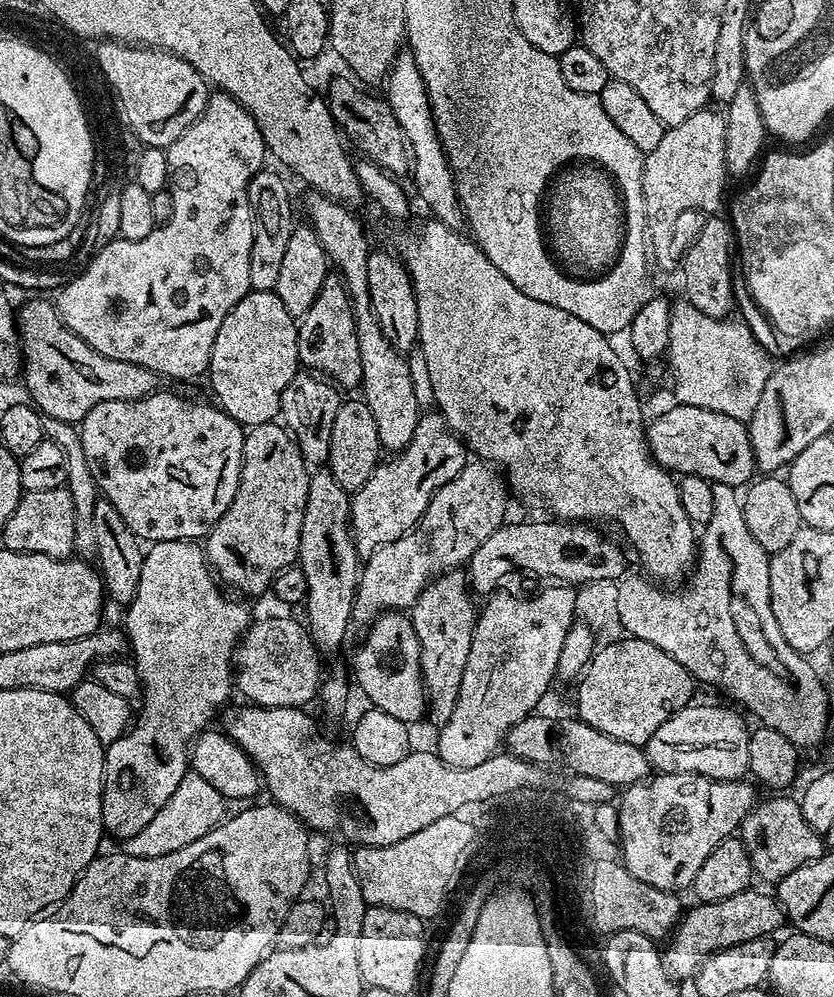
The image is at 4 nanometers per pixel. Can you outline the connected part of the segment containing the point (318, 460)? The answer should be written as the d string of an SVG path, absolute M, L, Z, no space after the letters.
M297 374L286 390L282 390L279 419L288 429L288 435L309 469L316 470L328 463L330 429L334 426L334 414L338 414L341 403L341 393L327 379L316 374Z

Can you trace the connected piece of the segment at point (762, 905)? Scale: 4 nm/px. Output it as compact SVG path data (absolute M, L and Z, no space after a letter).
M745 890L734 894L730 898L722 898L718 902L709 904L697 903L696 908L690 907L681 915L679 923L671 933L667 941L668 949L663 949L664 967L677 981L695 977L700 969L700 961L711 952L717 952L720 948L729 948L742 942L750 942L759 936L771 937L772 931L781 923L785 923L786 917L780 911L779 903L775 895L764 892L752 892Z

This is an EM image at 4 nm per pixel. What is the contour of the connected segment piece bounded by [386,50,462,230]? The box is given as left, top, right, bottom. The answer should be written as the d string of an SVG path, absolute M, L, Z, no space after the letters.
M401 50L396 53L396 60L393 61L388 70L386 85L388 84L388 93L386 99L389 106L392 107L394 118L397 119L398 126L402 128L404 140L408 144L410 153L410 177L416 183L416 192L420 195L420 200L429 208L431 215L440 220L447 228L459 229L462 224L462 213L460 211L460 199L456 196L456 180L452 177L452 168L448 165L448 156L444 153L444 147L440 142L440 135L436 129L436 123L432 117L432 107L426 94L426 86L422 82L422 76L418 66L414 62L411 51Z

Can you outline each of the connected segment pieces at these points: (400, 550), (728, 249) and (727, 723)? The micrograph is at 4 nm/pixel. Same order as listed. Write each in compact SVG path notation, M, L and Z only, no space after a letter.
M484 462L465 463L464 469L454 477L442 490L434 494L430 506L422 514L422 518L402 538L394 542L375 545L368 556L368 561L363 561L358 572L356 586L356 602L352 605L352 619L358 625L367 625L376 619L385 610L408 610L416 603L416 599L422 594L422 590L431 580L441 576L444 572L450 572L467 565L471 560L474 550L494 534L506 520L504 517L504 492L506 496L506 484L503 479L496 477L497 469Z
M723 215L707 217L702 234L682 256L684 292L687 303L715 320L725 319L734 308L734 237L732 225Z
M693 702L688 705L687 708L678 710L670 718L666 718L666 722L662 722L662 726L658 726L658 730L654 730L654 734L650 734L648 743L646 745L646 753L651 767L655 769L657 773L663 774L666 772L693 772L699 776L705 776L711 780L739 780L748 772L748 734L750 731L749 725L744 725L744 720L739 716L739 711L731 712L728 708L719 708L716 704L699 704L699 702Z

